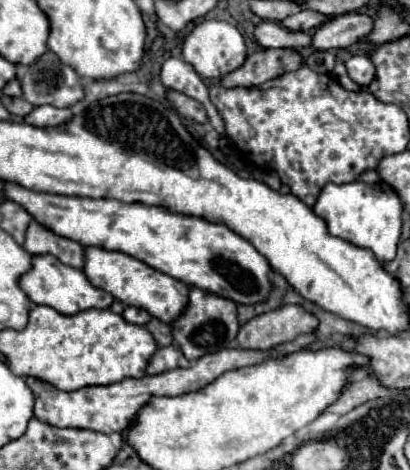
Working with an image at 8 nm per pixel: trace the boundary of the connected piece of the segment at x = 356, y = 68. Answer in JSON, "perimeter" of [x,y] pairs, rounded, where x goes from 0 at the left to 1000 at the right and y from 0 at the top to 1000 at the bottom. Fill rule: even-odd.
{"perimeter":[[[856,119],[841,132],[841,145],[851,166],[876,183],[900,183],[900,174],[910,170],[910,132],[900,132],[895,119]]]}

